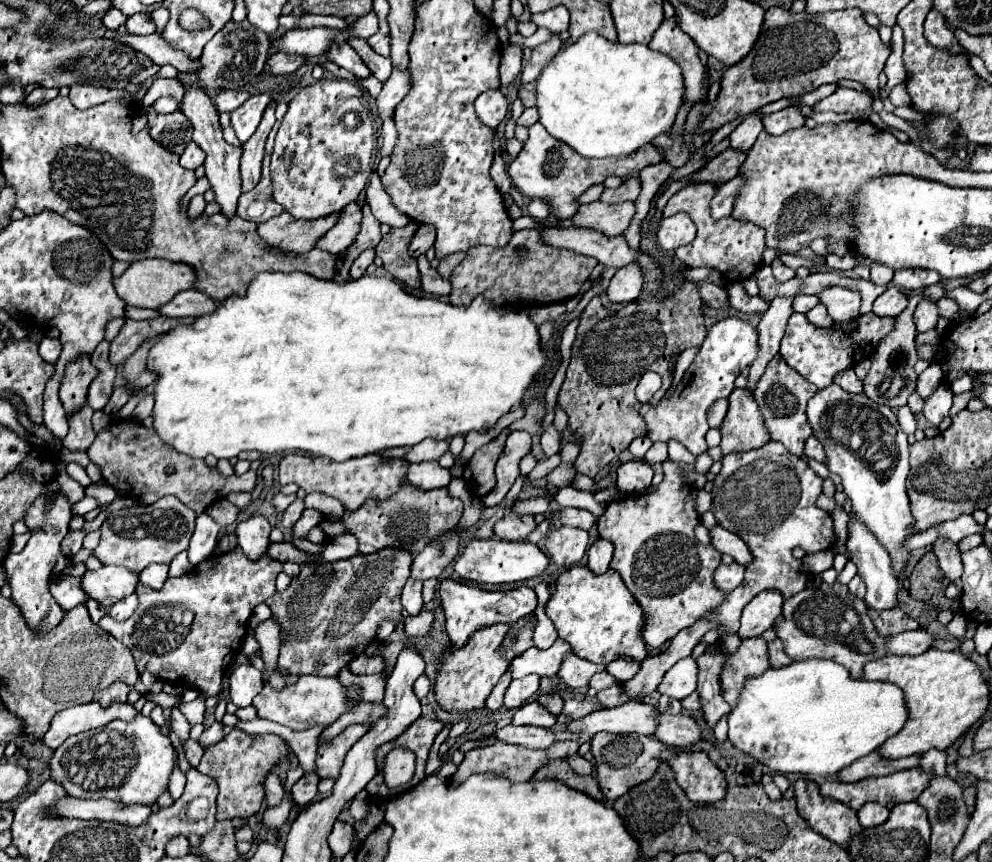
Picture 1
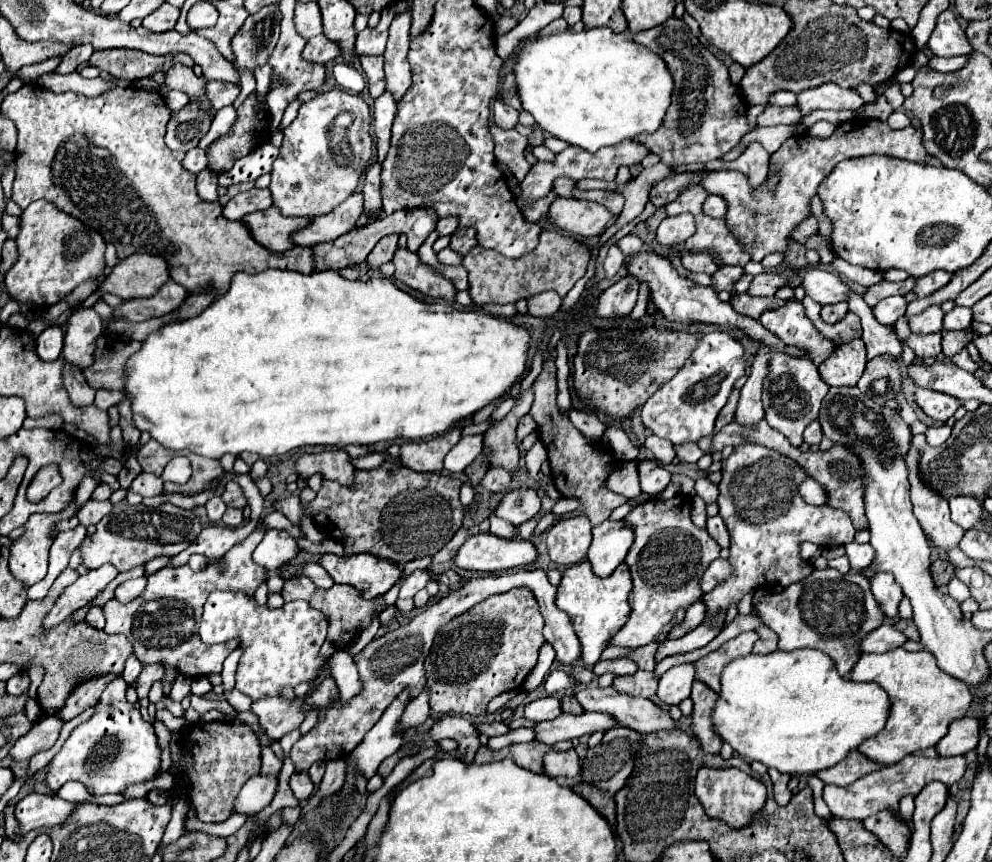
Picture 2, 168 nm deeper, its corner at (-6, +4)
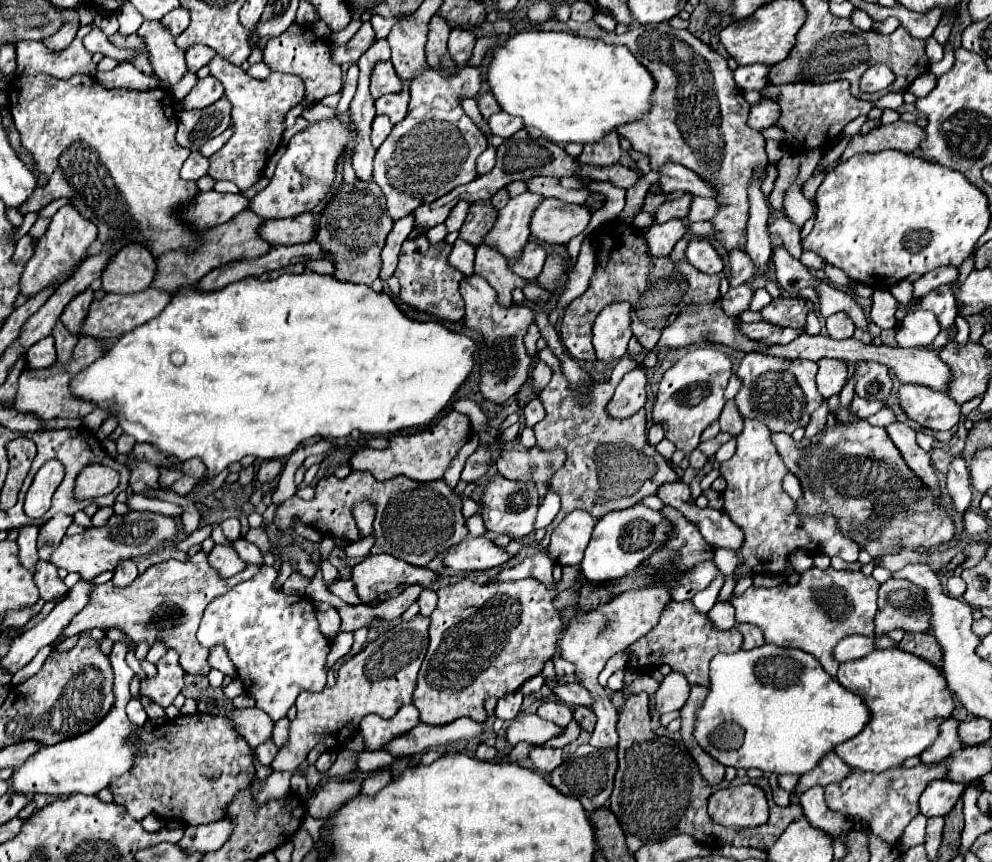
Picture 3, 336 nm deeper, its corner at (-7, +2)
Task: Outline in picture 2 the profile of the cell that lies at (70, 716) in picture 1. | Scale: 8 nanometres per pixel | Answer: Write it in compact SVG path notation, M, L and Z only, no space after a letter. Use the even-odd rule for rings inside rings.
M54 715L42 717L26 735L22 735L14 743L8 757L12 757L14 761L28 761L32 755L36 755L40 751L48 751L56 743L62 725L64 725L64 721Z

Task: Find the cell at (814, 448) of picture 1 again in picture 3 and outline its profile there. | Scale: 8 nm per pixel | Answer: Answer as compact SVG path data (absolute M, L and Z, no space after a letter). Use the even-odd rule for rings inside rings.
M823 403L823 405L811 415L809 425L805 427L805 437L807 437L807 439L813 439L819 431L825 429L825 421L827 421L827 403Z

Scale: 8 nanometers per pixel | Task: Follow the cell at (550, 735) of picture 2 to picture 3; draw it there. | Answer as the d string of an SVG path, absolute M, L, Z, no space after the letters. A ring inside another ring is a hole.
M521 715L511 721L511 727L507 729L507 739L513 745L517 745L519 741L527 741L531 745L543 745L545 741L561 735L563 731L565 731L563 727L541 719L539 715Z

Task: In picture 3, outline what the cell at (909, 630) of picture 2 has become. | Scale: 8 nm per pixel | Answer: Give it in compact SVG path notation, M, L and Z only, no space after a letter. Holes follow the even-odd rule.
M905 633L905 637L899 643L899 649L919 655L923 659L927 659L929 663L933 663L935 667L941 667L941 651L939 651L939 643L935 641L935 637L931 633Z

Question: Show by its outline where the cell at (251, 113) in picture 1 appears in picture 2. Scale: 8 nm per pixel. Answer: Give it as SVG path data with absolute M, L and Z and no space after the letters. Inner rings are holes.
M266 63L266 65L258 67L258 71L256 71L254 75L256 75L256 83L258 83L258 87L256 87L256 93L258 93L260 97L264 97L264 95L266 95L266 91L268 91L270 79L272 79L272 67Z

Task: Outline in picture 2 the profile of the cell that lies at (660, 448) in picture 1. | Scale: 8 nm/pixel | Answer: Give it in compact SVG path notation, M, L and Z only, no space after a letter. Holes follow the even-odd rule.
M696 443L676 445L676 457L678 457L680 461L686 461L686 463L696 463L702 455L704 455L704 451L702 451Z

